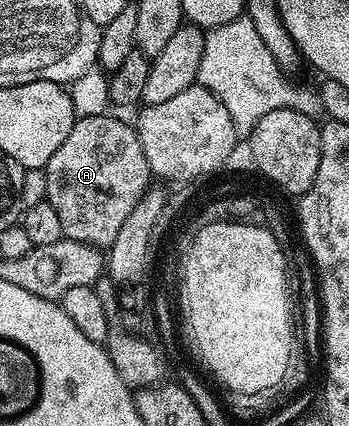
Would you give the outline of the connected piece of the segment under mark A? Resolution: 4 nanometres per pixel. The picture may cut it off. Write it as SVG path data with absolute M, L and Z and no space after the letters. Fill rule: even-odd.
M77 117L66 140L62 140L62 148L50 156L42 170L43 197L58 214L64 237L97 248L114 244L122 223L150 189L150 171L135 129L108 117Z

